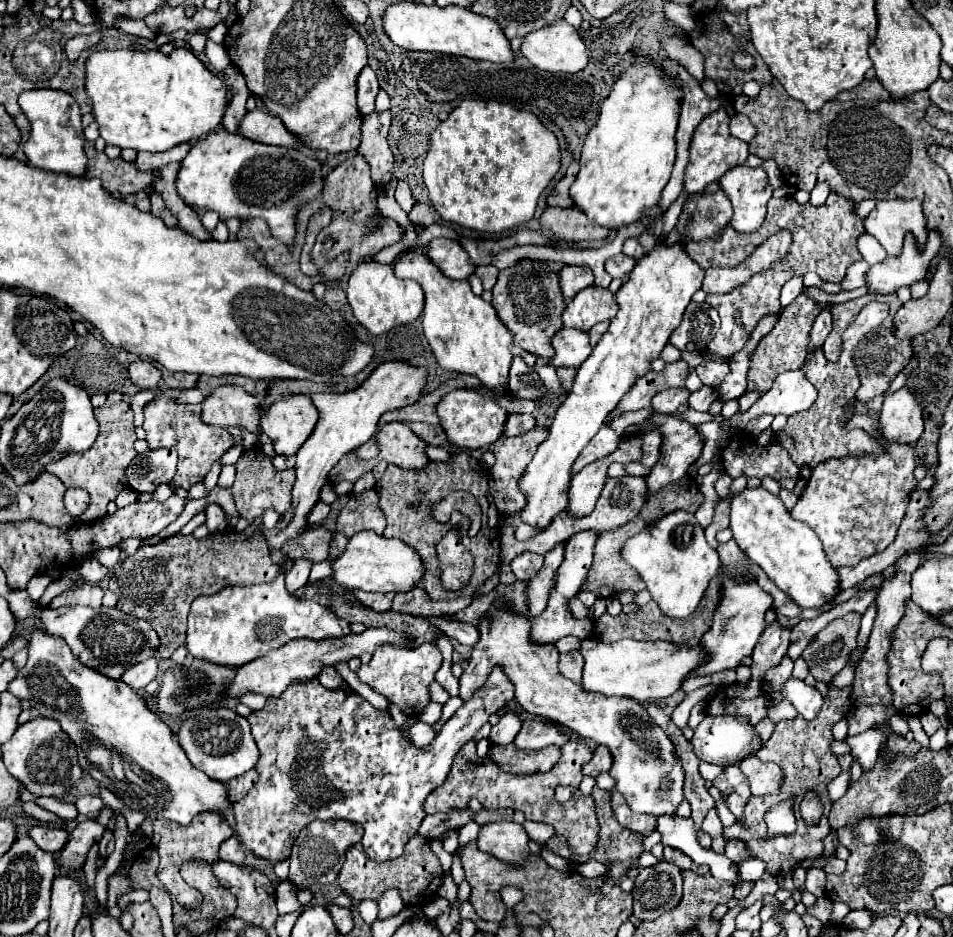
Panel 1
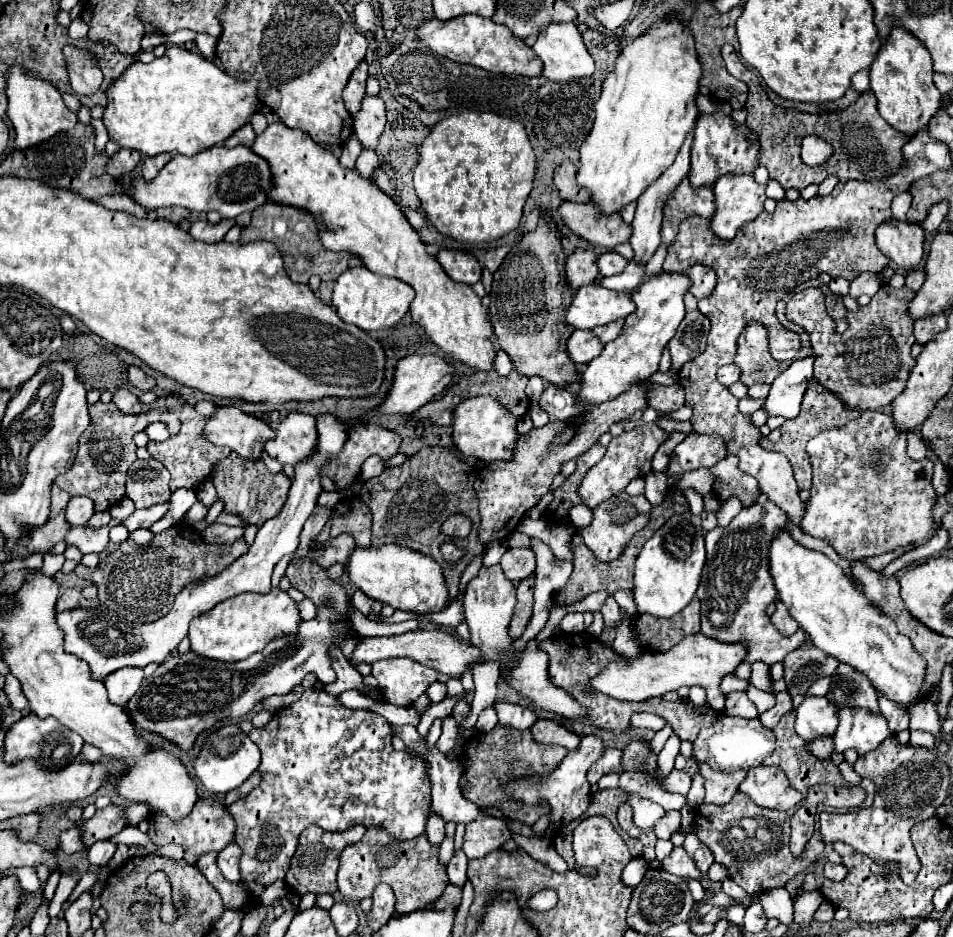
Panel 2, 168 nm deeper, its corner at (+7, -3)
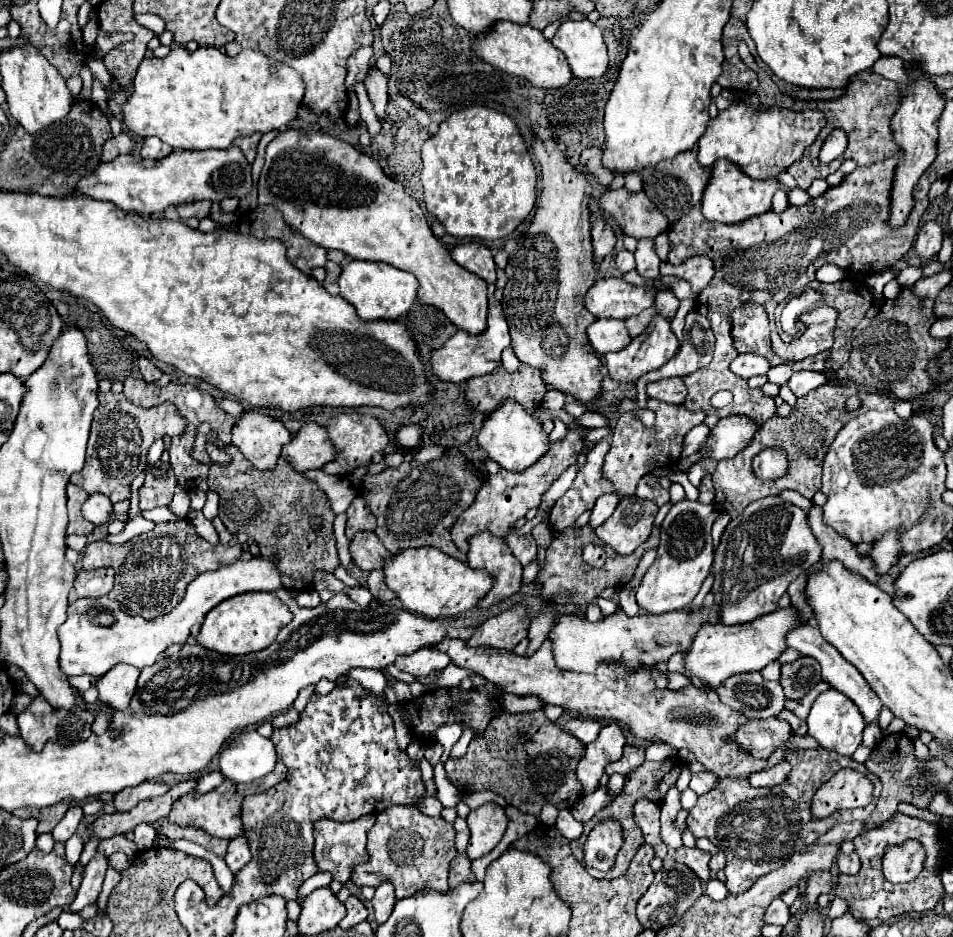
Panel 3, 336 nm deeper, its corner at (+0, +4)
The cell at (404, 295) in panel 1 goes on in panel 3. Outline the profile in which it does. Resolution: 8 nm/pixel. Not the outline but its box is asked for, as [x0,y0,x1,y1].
[339,260,419,320]

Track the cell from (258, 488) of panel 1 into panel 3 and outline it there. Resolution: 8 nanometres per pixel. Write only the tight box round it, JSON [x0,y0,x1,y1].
[191,423,339,590]

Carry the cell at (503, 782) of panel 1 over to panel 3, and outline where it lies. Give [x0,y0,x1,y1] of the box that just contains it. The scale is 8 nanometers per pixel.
[577,724,625,796]

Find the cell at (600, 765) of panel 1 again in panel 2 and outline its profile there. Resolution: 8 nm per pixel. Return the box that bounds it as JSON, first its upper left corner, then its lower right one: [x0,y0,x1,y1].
[588,749,624,785]

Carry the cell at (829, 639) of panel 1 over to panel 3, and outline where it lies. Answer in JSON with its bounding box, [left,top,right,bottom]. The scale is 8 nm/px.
[781,656,821,700]

